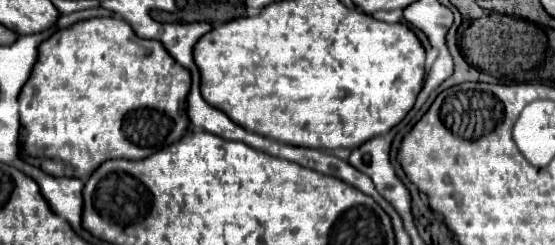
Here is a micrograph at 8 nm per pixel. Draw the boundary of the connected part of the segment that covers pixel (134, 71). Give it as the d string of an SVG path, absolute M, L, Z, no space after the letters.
M96 17L74 23L40 45L34 71L22 87L18 97L22 123L20 157L50 175L78 177L84 181L108 159L150 157L180 141L188 131L186 99L190 83L190 71L178 65L160 41L140 39L124 19Z

